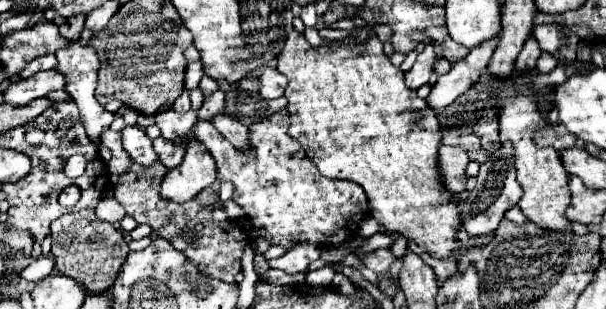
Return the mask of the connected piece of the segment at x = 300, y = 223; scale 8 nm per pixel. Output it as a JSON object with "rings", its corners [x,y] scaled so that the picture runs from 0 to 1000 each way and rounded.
{"rings":[[[472,356],[413,408],[413,498],[399,498],[373,460],[343,388],[327,388],[317,427],[320,447],[353,505],[360,583],[380,583],[386,595],[389,615],[383,647],[406,686],[419,731],[439,744],[436,770],[449,790],[465,790],[472,803],[492,783],[564,796],[591,764],[594,718],[607,699],[601,615],[584,589],[548,583],[525,557],[515,511],[508,511],[498,472],[475,440]]]}

